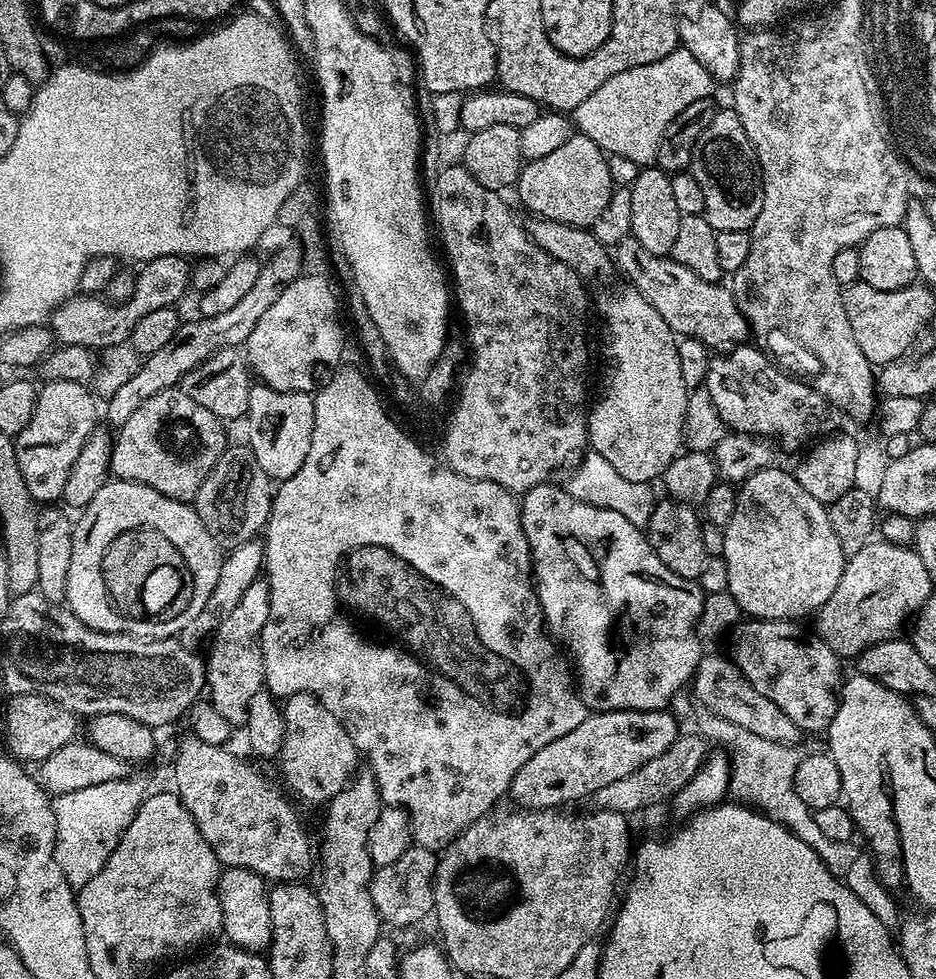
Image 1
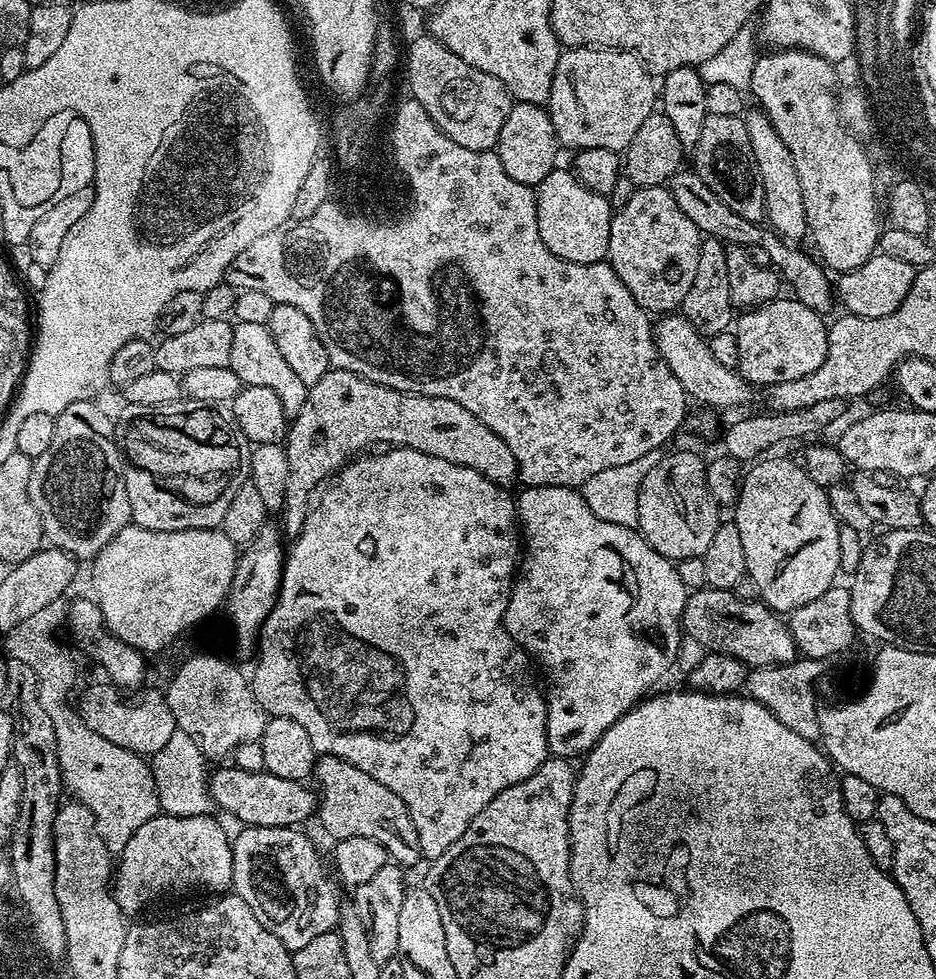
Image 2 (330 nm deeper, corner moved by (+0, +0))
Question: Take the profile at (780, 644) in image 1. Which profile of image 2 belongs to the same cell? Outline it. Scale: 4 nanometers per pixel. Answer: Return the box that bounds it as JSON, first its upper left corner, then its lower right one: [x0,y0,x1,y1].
[682,586,797,669]

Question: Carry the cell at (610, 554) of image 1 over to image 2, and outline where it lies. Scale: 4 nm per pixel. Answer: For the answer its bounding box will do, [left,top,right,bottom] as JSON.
[504,488,689,758]

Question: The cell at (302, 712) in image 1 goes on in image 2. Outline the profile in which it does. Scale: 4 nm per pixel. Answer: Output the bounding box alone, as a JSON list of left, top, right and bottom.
[314,756,421,866]

